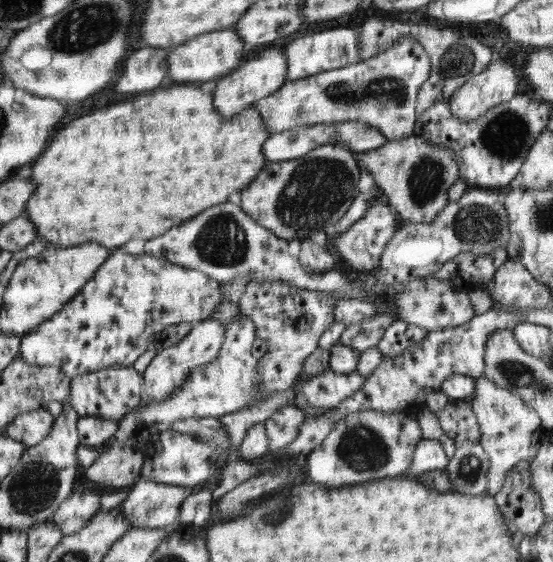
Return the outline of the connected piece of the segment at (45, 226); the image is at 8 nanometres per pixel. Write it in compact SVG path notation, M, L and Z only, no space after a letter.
M198 84L153 90L131 102L119 102L81 116L65 130L61 128L53 134L49 148L25 172L38 186L25 214L35 224L39 240L46 244L70 247L94 240L110 251L133 238L148 241L161 236L187 218L241 192L265 167L261 147L270 137L259 115L235 115L231 119L219 116L213 108L213 93L203 92Z

